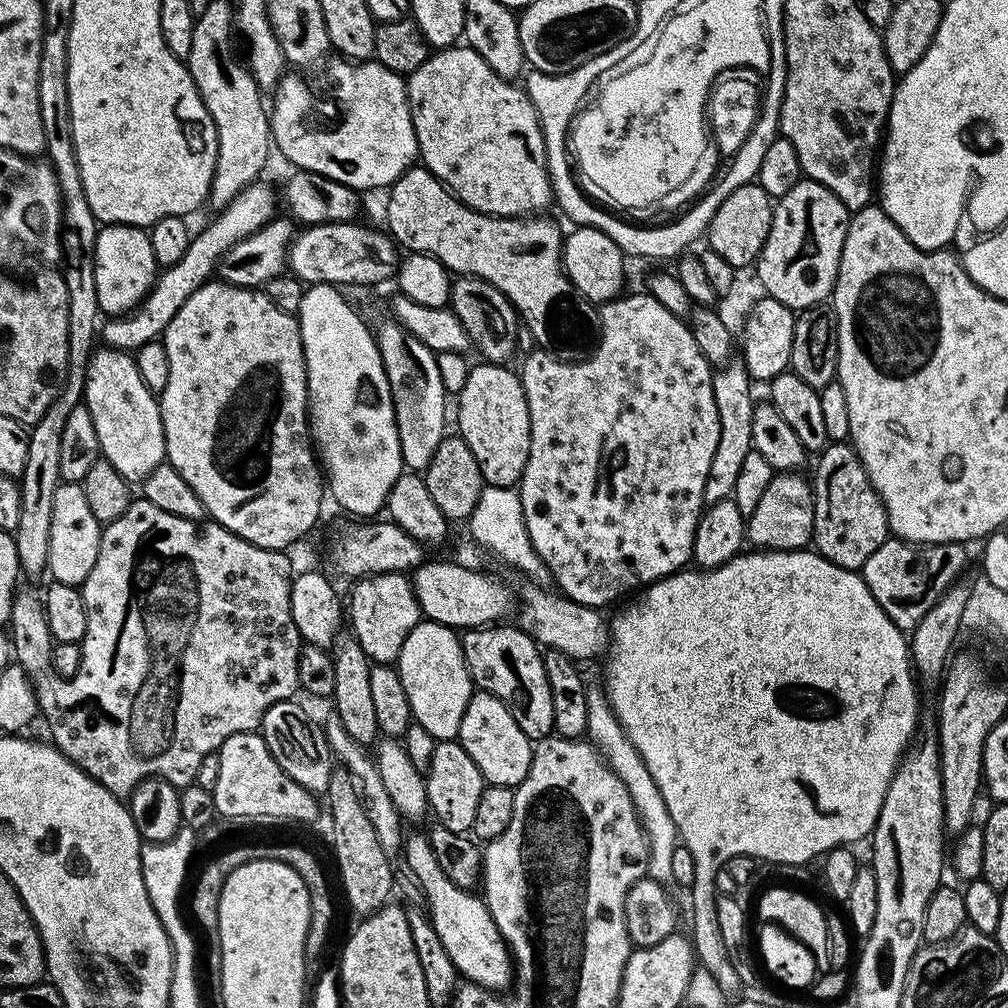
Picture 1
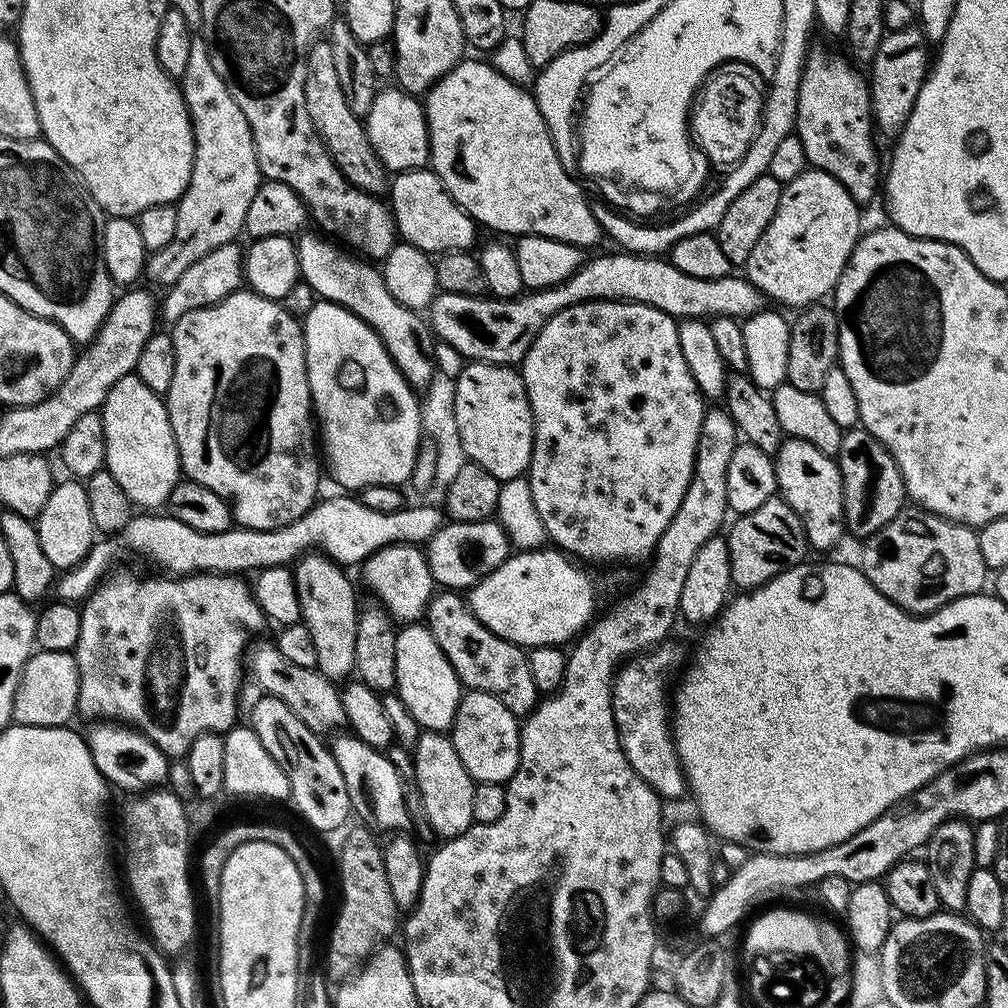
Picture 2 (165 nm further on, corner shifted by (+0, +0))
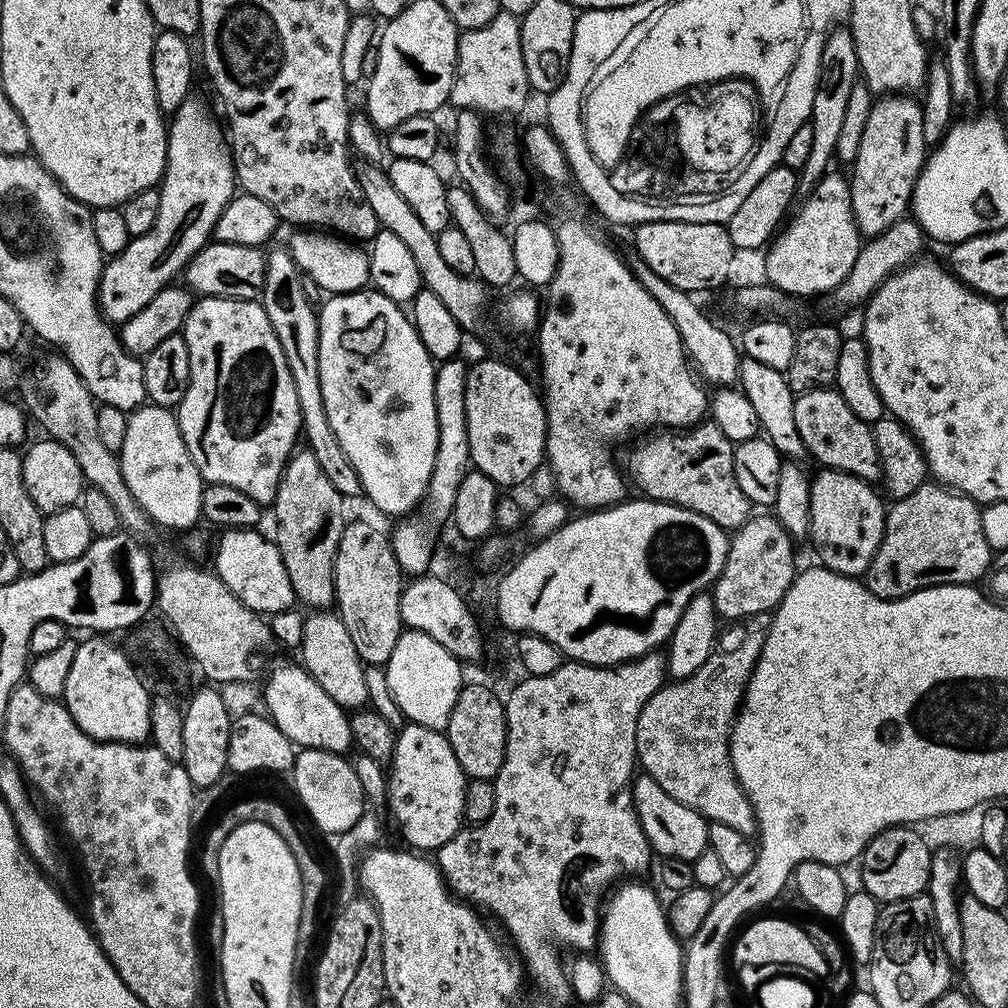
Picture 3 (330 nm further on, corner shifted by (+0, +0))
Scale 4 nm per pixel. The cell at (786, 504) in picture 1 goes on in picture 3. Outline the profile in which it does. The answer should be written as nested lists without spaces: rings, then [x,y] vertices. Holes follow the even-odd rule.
[[[753,515],[743,526],[731,533],[724,569],[710,589],[710,595],[716,607],[716,615],[721,621],[748,620],[751,616],[762,615],[763,612],[771,613],[782,602],[786,590],[790,590],[793,580],[798,575],[796,552],[792,549],[794,538],[784,529],[782,522],[776,520],[775,515],[767,515]]]

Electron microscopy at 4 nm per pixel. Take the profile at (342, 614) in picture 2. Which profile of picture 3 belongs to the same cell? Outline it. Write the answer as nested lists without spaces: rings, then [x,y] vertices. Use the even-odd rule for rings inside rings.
[[[307,448],[297,449],[284,467],[272,503],[276,520],[274,543],[282,554],[286,574],[290,574],[290,586],[297,601],[308,610],[328,610],[336,603],[334,558],[347,524],[341,503],[342,496],[327,481],[313,452]]]

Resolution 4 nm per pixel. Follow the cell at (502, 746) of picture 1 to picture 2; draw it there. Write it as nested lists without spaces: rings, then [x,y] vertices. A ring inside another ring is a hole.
[[[468,690],[461,695],[460,705],[450,729],[454,750],[462,758],[462,766],[472,775],[476,784],[494,782],[507,785],[518,770],[520,761],[521,721],[494,694]]]

